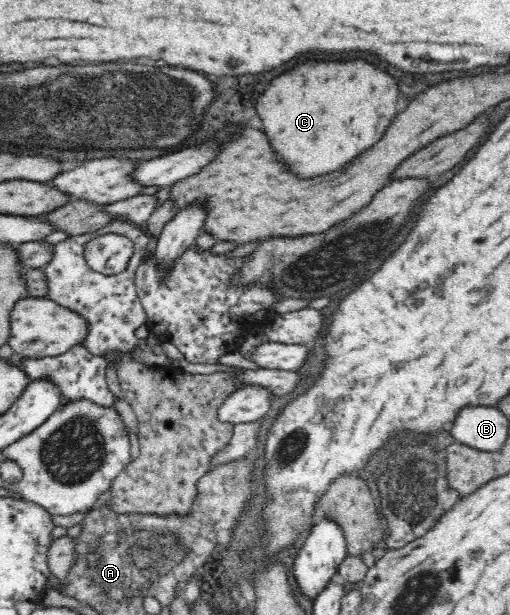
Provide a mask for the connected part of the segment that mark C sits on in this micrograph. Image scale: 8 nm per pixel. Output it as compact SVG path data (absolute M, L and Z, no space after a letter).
M306 61L292 71L276 77L264 95L258 97L256 111L262 121L262 131L270 141L278 159L300 179L314 179L334 173L348 165L354 157L380 141L386 127L396 115L398 85L378 67L358 61Z

